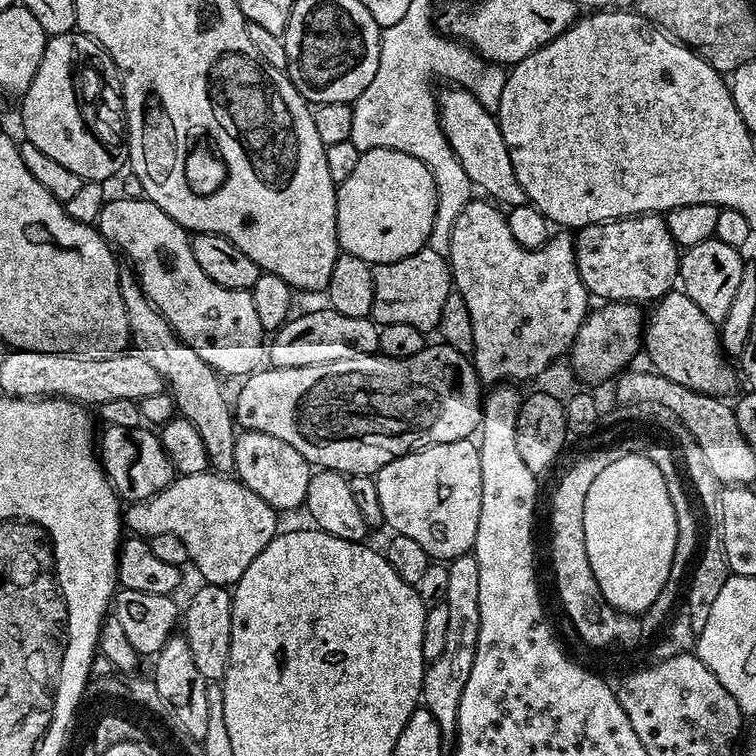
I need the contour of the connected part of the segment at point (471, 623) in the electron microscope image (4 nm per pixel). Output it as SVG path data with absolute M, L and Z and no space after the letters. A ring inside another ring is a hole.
M469 554L449 560L446 567L450 574L446 585L448 606L446 647L442 649L442 654L438 654L436 660L425 667L422 704L430 710L430 714L434 714L442 730L444 741L452 742L456 738L458 702L462 702L462 690L466 690L470 670L474 667L474 654L480 629L480 611L478 610L478 562L475 555Z

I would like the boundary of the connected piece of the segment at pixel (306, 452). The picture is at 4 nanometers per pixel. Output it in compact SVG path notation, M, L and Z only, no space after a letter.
M443 342L429 343L414 358L402 358L395 360L389 356L373 354L359 356L358 358L346 358L338 362L322 362L318 366L294 366L293 368L261 367L243 381L244 384L234 396L234 419L241 429L249 432L261 432L262 434L274 434L274 438L282 438L282 442L290 442L298 454L302 454L309 462L320 470L329 472L342 472L345 476L370 476L375 477L390 462L394 462L399 456L405 456L407 452L417 452L420 448L434 446L442 442L458 442L469 439L480 427L480 413L482 411L482 381L476 375L475 367L465 353L454 350Z

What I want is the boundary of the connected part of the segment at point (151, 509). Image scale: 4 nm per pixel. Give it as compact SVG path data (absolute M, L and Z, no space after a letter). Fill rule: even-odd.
M212 470L189 476L177 475L161 492L148 500L129 503L122 512L122 520L129 533L145 538L151 538L154 534L176 535L186 546L191 567L194 566L200 571L199 579L205 584L225 586L235 586L242 574L246 574L246 566L250 566L250 562L254 562L254 558L262 554L265 546L276 537L276 519L276 509L258 498L254 490L250 490L231 475L217 474Z

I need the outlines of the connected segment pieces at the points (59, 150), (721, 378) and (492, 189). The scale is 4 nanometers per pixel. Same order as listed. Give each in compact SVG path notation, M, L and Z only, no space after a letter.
M79 30L54 36L44 47L42 62L34 82L24 91L20 104L20 120L24 123L23 139L29 140L49 158L66 166L86 182L108 182L111 176L125 171L129 163L128 145L108 124L91 124L92 104L100 100L100 87L107 72L115 73L116 63L96 41Z
M673 290L655 301L652 313L647 313L642 328L642 348L660 375L707 396L727 397L736 384L738 372L731 368L729 357L721 347L717 325L692 301L683 290Z
M459 86L441 88L444 89L438 92L440 125L446 134L446 142L450 142L450 150L454 150L458 162L462 162L462 170L466 170L466 178L470 178L479 191L481 188L489 201L505 209L525 204L522 182L518 182L518 174L514 174L514 162L510 162L510 150L506 150L499 119L482 107L476 95L468 89Z

